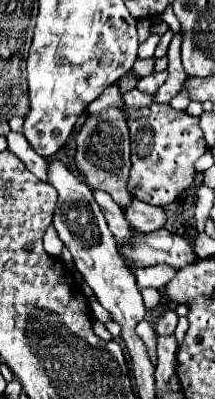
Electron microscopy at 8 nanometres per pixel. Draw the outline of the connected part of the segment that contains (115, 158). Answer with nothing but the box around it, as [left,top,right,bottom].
[75,108,131,208]

